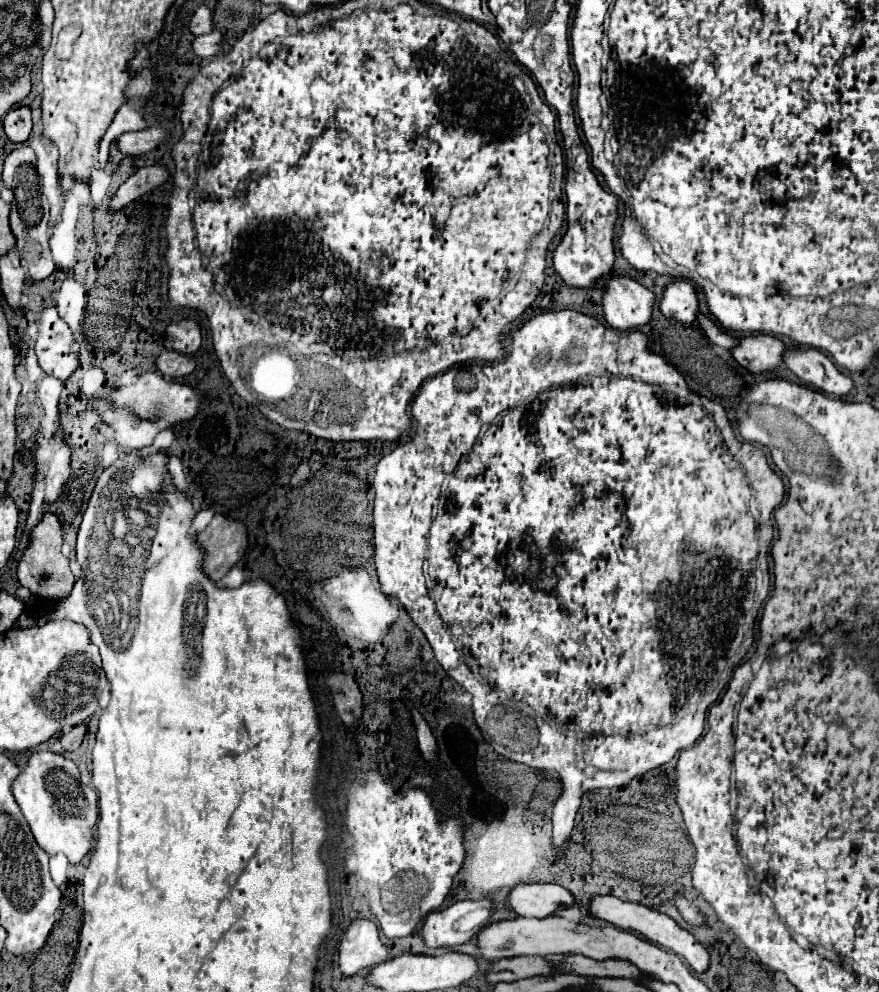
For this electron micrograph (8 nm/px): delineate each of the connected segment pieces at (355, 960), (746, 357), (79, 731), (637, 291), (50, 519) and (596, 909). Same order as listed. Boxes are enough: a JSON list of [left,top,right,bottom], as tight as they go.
[[338,920,388,976],[730,334,784,374],[60,724,86,750],[604,278,656,330],[18,512,74,600],[588,896,710,974]]

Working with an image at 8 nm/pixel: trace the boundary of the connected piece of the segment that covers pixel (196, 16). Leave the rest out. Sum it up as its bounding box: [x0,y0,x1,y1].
[188,6,214,36]

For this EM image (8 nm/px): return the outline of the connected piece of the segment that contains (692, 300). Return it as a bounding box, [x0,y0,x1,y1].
[658,282,698,324]

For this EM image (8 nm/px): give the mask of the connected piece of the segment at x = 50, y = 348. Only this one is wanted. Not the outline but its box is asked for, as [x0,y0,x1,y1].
[32,308,78,380]

